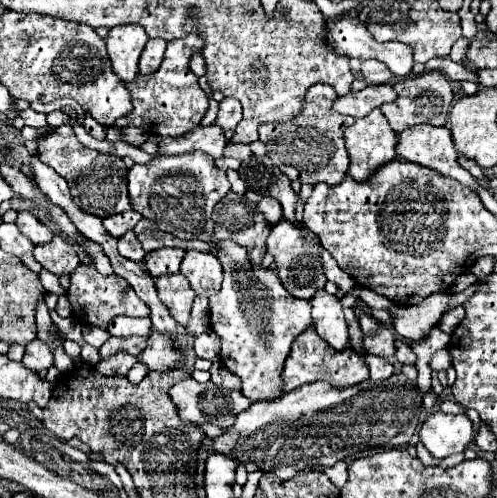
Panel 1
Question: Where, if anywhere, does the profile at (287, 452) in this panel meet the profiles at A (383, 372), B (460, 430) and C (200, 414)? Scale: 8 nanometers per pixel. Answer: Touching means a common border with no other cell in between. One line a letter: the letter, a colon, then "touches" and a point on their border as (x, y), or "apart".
A: touches (381, 380)
B: touches (418, 426)
C: touches (238, 414)

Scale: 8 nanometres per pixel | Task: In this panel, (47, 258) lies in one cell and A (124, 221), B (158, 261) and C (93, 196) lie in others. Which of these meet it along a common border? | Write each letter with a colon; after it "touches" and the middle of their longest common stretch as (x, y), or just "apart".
A: apart
B: apart
C: apart

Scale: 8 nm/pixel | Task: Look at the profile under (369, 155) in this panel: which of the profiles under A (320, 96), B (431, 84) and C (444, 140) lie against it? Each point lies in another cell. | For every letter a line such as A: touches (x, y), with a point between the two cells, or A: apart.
A: touches (345, 145)
B: touches (387, 121)
C: touches (396, 143)

